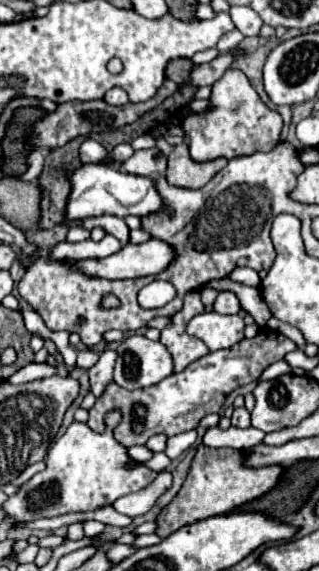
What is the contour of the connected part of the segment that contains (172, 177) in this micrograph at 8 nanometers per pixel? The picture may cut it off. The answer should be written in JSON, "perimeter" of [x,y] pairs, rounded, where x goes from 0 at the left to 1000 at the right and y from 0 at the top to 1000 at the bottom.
{"perimeter":[[[583,250],[552,254],[545,264],[527,271],[527,299],[520,313],[533,324],[577,327],[577,331],[627,331],[639,327],[715,282],[708,278],[671,278],[646,285],[596,282]]]}

